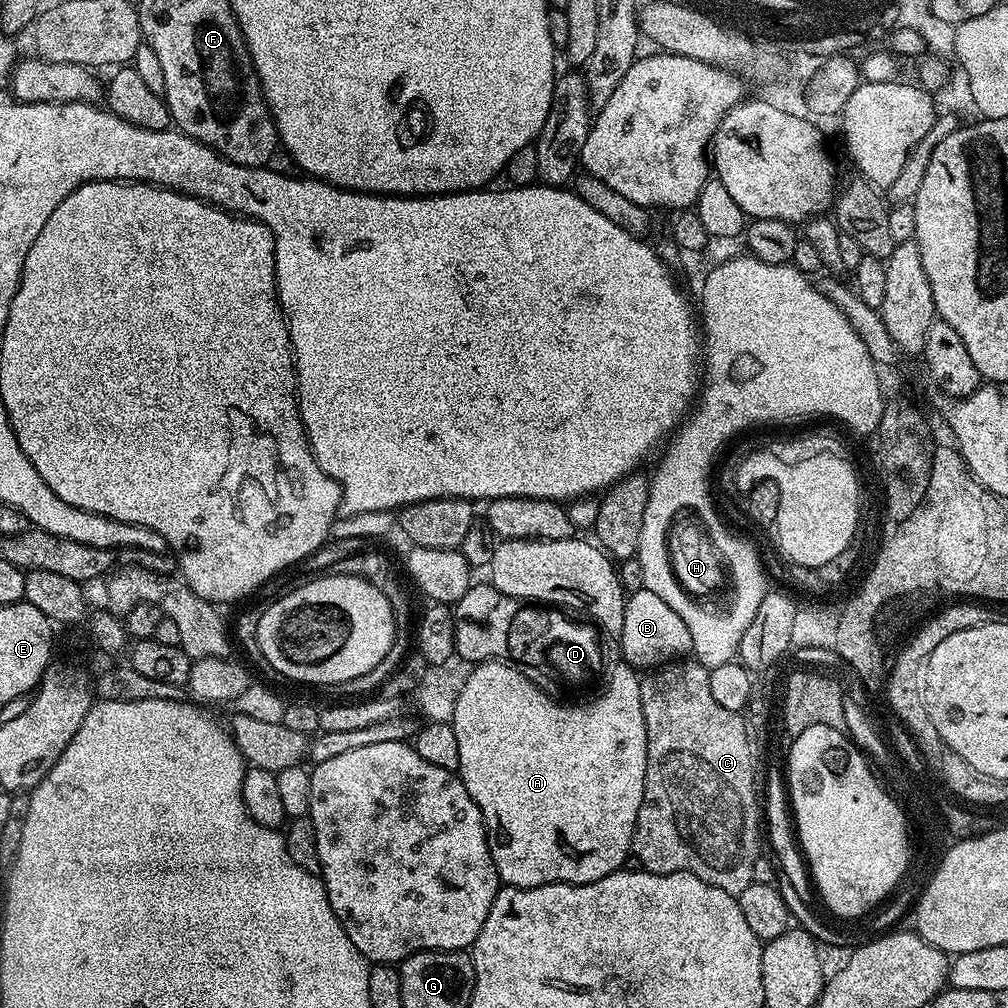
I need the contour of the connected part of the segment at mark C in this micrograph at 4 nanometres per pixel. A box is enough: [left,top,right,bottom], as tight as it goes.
[632,662,762,898]

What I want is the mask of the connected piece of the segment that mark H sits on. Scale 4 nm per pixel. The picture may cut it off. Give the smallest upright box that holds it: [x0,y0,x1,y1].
[662,505,736,614]

